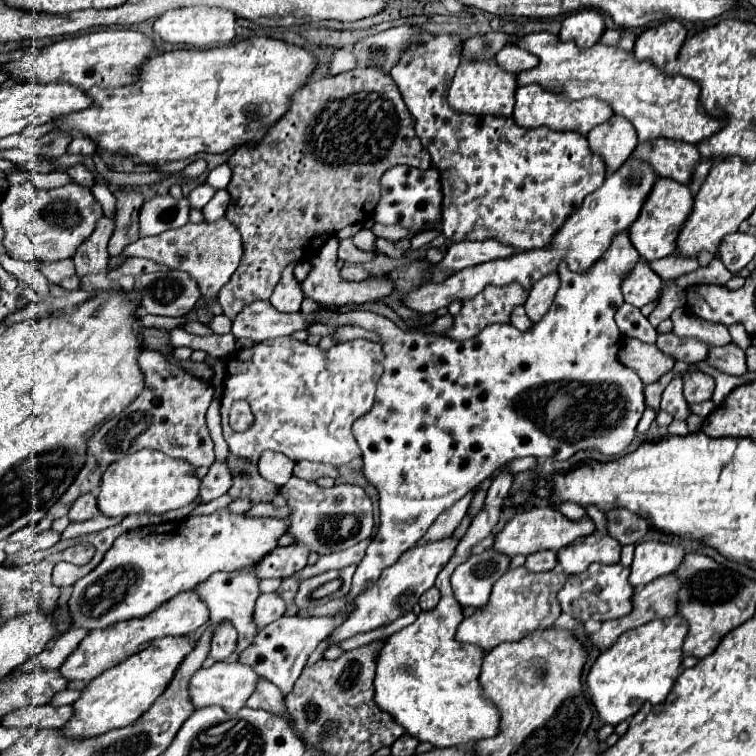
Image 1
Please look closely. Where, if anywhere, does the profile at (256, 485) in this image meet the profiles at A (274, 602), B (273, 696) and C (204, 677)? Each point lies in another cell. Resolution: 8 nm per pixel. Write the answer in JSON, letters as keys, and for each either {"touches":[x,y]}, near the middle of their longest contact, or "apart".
{"A":"apart","B":"apart","C":"apart"}

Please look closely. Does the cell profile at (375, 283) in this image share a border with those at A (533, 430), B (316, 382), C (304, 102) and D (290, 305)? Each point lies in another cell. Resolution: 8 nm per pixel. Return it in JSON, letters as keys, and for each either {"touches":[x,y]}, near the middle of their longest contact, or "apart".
{"A":{"touches":[319,302]},"B":"apart","C":{"touches":[320,247]},"D":{"touches":[301,289]}}

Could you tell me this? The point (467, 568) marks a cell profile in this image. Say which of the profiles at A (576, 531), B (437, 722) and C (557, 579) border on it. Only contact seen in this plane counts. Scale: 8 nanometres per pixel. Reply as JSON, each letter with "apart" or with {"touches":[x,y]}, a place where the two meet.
{"A":{"touches":[500,552]},"B":{"touches":[450,583]},"C":{"touches":[491,590]}}

